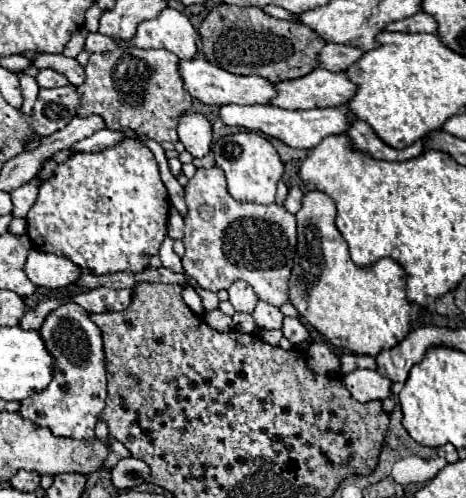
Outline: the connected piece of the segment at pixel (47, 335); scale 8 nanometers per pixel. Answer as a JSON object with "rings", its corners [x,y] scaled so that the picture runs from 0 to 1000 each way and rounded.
{"rings":[[[133,610],[103,643],[94,643],[86,671],[103,691],[103,707],[120,715],[120,755],[94,787],[47,803],[47,835],[73,843],[86,855],[103,855],[120,876],[146,876],[167,884],[197,884],[210,835],[223,823],[227,803],[227,731],[219,707],[215,659],[189,643],[167,610]]]}

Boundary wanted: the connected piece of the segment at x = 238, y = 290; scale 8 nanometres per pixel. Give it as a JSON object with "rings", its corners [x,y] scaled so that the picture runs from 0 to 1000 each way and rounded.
{"rings":[[[506,562],[506,570],[498,570],[498,578],[489,578],[489,590],[494,590],[494,606],[506,618],[506,627],[528,627],[528,631],[545,627],[554,594],[545,590],[536,570]]]}

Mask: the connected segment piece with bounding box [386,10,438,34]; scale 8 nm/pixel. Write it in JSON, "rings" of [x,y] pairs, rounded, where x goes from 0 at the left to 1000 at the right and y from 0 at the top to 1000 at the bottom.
{"rings":[[[901,20],[897,28],[880,32],[880,36],[833,48],[828,60],[837,60],[837,64],[923,64],[923,68],[931,68],[940,60],[940,44],[923,28]]]}

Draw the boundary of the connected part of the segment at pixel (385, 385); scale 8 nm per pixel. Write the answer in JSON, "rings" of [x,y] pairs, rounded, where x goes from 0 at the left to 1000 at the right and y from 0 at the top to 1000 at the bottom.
{"rings":[[[760,743],[738,755],[738,771],[751,791],[773,807],[824,803],[841,795],[841,763],[803,743]]]}

